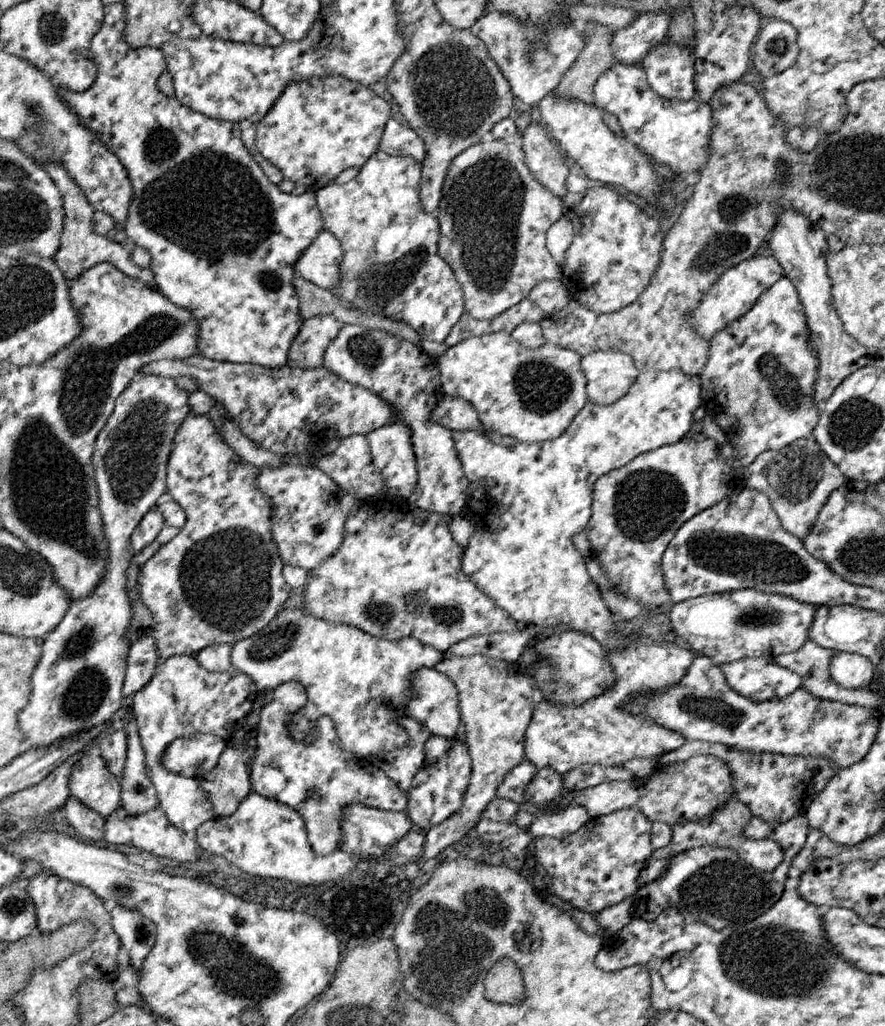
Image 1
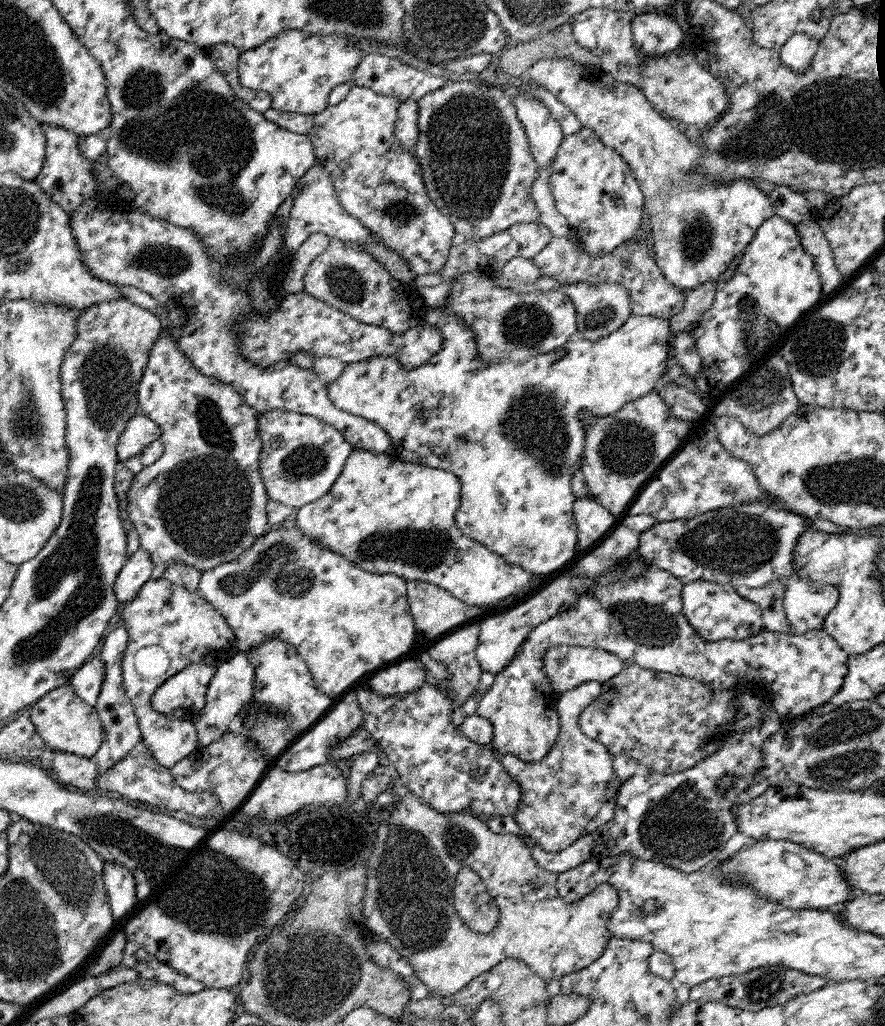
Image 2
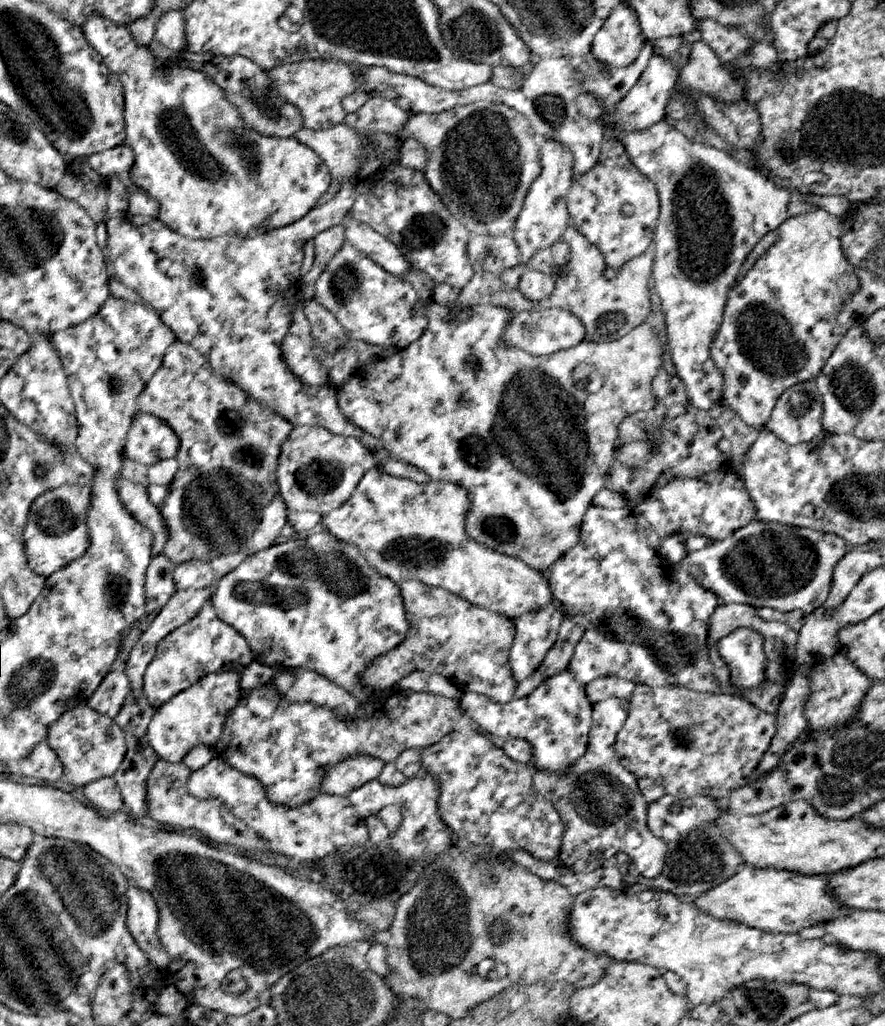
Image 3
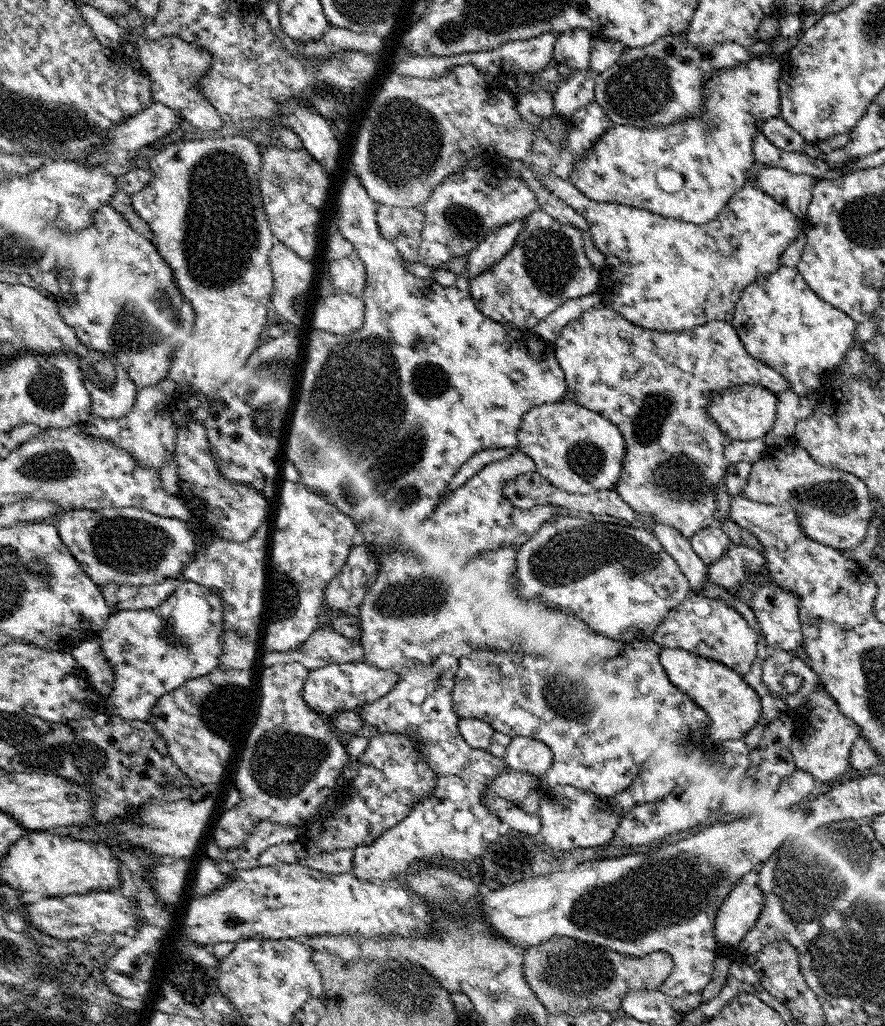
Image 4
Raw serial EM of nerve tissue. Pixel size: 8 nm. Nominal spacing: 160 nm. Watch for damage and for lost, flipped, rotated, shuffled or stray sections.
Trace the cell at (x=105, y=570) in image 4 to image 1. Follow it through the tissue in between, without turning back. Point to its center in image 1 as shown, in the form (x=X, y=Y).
(x=726, y=627)

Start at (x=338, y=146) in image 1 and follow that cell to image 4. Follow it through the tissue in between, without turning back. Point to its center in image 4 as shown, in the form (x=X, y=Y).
(x=580, y=90)

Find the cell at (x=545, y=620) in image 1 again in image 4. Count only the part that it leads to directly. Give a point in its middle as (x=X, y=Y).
(x=378, y=420)

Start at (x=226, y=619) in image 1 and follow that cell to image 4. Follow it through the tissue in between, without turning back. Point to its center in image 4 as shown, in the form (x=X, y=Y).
(x=654, y=386)

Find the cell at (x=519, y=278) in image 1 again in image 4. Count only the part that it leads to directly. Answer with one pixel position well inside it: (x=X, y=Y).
(x=414, y=131)

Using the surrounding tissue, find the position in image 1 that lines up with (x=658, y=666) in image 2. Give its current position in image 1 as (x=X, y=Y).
(x=690, y=740)

